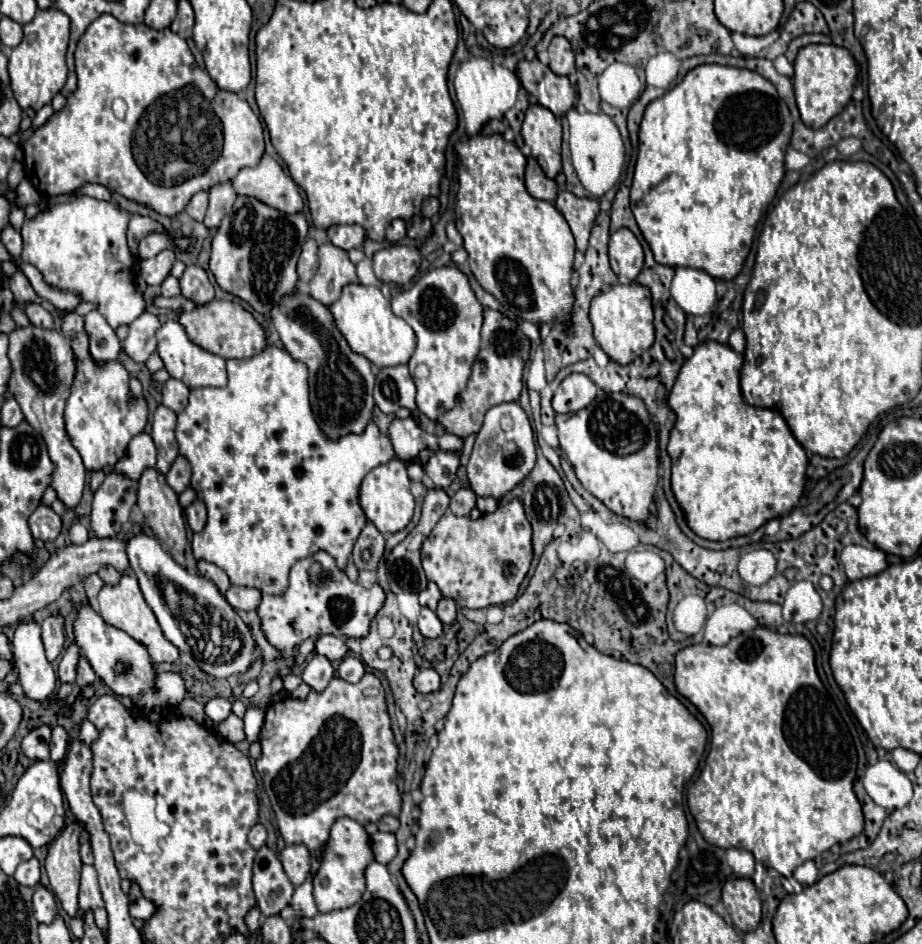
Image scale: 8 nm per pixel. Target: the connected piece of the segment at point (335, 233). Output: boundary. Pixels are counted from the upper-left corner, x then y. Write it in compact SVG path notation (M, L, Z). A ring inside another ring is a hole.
M346 224L346 226L332 226L328 228L328 240L342 248L342 250L352 250L352 248L362 248L366 238L366 232L358 224Z

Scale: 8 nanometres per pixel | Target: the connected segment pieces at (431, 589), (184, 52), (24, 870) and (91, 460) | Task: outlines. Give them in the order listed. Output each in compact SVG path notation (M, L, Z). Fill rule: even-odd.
M428 582L428 586L420 592L420 604L422 606L428 606L430 610L436 610L436 604L438 604L440 598L442 598L440 596L440 590L436 588L434 582Z
M102 14L100 18L96 18L88 30L84 32L84 36L78 42L78 48L74 52L76 58L76 74L78 74L78 88L68 96L66 106L60 112L54 112L48 122L44 126L40 126L32 138L24 144L24 168L28 178L32 180L32 184L38 188L38 192L48 194L48 196L58 196L58 194L68 194L74 192L76 188L88 184L88 182L96 182L106 186L108 190L114 190L118 194L122 194L128 200L146 204L150 208L154 208L156 212L164 214L164 216L176 216L178 212L184 210L184 206L188 204L188 200L200 192L200 190L210 190L214 184L232 180L240 168L246 166L256 166L260 162L260 158L264 156L264 132L262 132L262 124L258 120L258 116L252 112L252 108L248 106L248 102L244 98L240 98L234 92L226 92L226 90L218 90L214 80L208 76L206 70L198 68L194 62L194 56L186 44L184 38L180 38L176 32L172 32L170 28L164 30L154 30L148 28L146 24L124 24L120 20L116 20L112 14ZM116 98L126 100L126 116L124 118L116 118L112 112L112 102Z
M32 858L32 860L26 860L22 862L18 868L16 868L16 874L14 878L24 884L24 886L36 886L40 882L40 864L38 864L38 858Z
M66 312L64 320L62 320L64 336L66 338L76 336L72 340L72 350L74 350L76 364L78 364L72 392L66 402L64 420L66 420L68 436L70 436L72 444L76 446L76 450L80 452L84 466L88 470L100 470L100 468L106 470L108 466L114 466L124 456L124 450L126 450L130 438L144 430L146 418L148 418L148 406L146 406L144 398L130 400L130 394L128 394L130 376L122 364L118 364L118 362L98 364L96 360L92 360L92 356L88 352L88 336L86 336L82 324L84 324L82 316L78 316L74 312Z

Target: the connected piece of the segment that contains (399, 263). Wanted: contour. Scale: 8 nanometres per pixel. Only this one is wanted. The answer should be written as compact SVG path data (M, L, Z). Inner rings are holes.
M394 244L378 250L372 256L372 268L380 282L404 286L418 274L420 260L422 256L414 246Z

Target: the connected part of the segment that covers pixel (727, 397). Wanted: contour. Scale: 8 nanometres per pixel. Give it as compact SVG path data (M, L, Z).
M720 342L698 344L694 348L694 356L684 362L684 368L680 368L680 376L676 378L676 384L672 388L672 396L668 396L670 408L678 414L676 424L672 428L672 434L670 434L670 444L668 444L668 454L672 456L672 490L674 490L674 496L676 496L678 504L680 504L680 508L686 512L688 526L698 536L708 538L708 540L730 540L730 538L736 538L736 536L744 536L744 534L754 532L756 528L760 528L768 520L788 514L798 504L798 500L800 500L800 496L804 492L804 482L806 482L806 466L808 466L806 450L798 444L798 440L790 432L790 428L788 428L786 420L782 418L782 414L778 410L772 410L772 408L750 406L744 400L742 390L740 390L740 368L742 368L742 364L744 364L744 356L740 352L736 352L736 350L732 350L726 344L720 344Z

